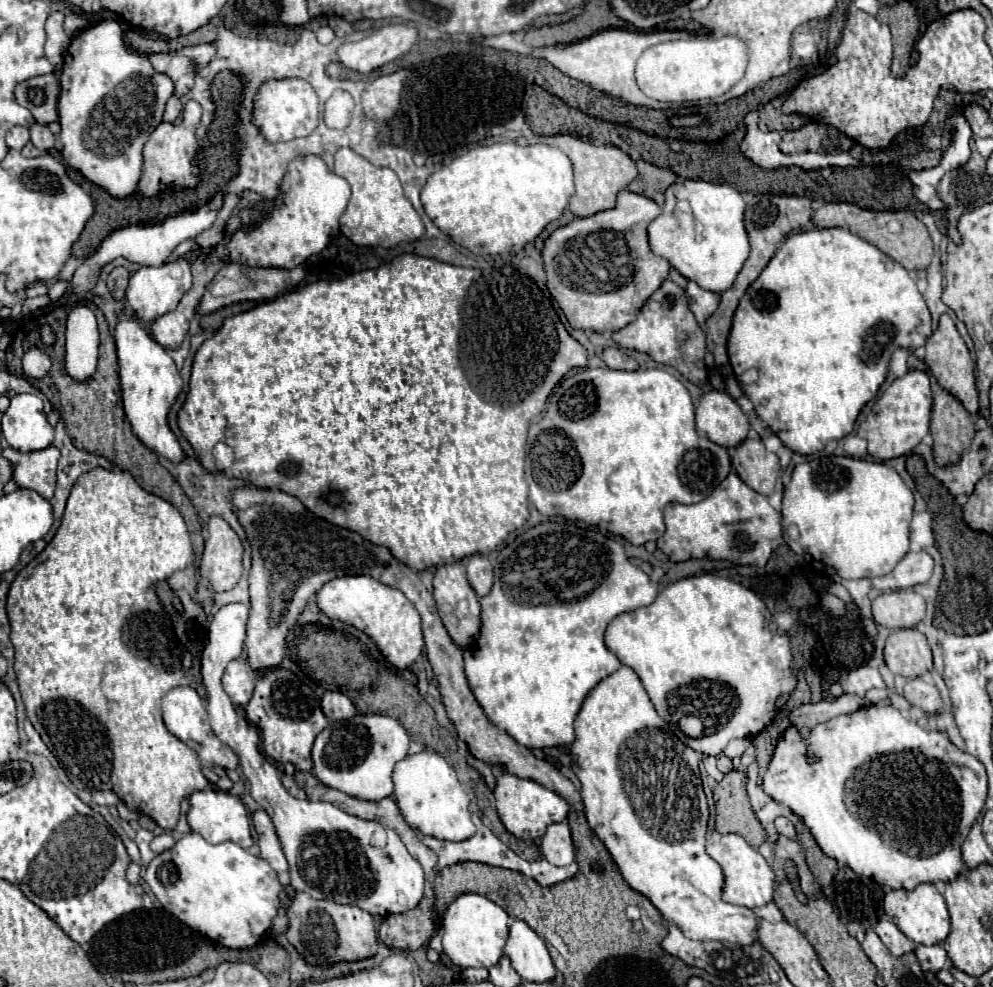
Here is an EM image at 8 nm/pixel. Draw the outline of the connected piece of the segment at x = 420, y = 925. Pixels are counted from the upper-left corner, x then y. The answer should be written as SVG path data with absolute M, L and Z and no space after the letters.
M426 886L426 894L416 908L404 914L386 916L378 930L380 940L390 948L400 948L400 950L422 948L436 932L432 900L434 900L432 886Z

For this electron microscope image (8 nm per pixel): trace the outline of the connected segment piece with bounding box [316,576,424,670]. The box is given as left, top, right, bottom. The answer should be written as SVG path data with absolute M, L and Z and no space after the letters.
M342 576L324 584L316 594L318 608L330 618L350 624L368 634L384 658L398 670L408 668L422 654L424 638L420 628L420 614L414 604L396 588L390 588L372 576Z

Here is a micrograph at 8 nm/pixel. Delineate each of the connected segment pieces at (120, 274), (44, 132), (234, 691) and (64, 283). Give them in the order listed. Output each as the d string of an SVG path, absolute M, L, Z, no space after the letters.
M114 268L110 274L108 274L108 290L110 294L114 296L114 300L124 300L124 292L126 292L126 286L128 286L128 270L126 268Z
M32 124L32 126L30 126L30 138L32 138L32 144L34 144L36 148L40 148L42 152L54 148L54 136L52 136L52 132L48 130L48 126Z
M232 660L222 676L224 692L234 704L246 706L254 692L254 672L246 660Z
M56 280L56 282L50 286L48 296L56 302L58 298L62 298L62 294L64 294L68 288L70 288L70 282L68 282L68 280Z

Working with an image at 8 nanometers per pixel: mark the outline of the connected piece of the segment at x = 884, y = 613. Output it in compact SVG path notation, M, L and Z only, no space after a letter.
M914 590L884 592L872 602L874 622L888 628L914 628L926 614L926 604Z

